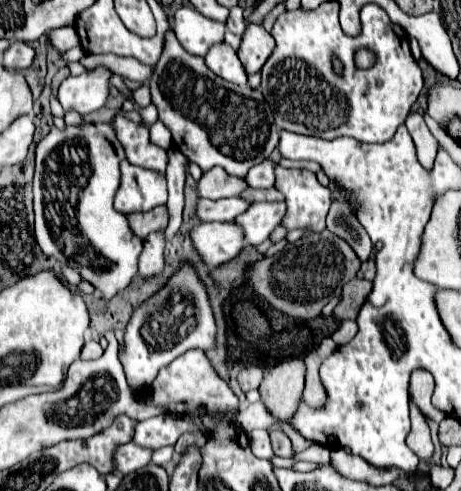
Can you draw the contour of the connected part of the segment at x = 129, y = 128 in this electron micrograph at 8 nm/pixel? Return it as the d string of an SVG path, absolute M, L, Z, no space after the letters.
M117 113L113 119L113 129L119 143L125 147L127 159L145 169L155 169L165 173L167 167L167 151L155 147L150 141L149 129L133 123L123 113Z

